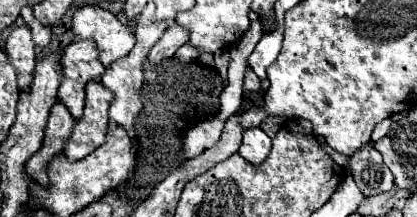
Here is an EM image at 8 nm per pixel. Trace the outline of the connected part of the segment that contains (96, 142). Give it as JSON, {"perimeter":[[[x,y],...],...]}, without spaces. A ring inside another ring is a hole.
{"perimeter":[[[89,81],[85,85],[85,111],[83,117],[75,123],[69,141],[63,147],[67,159],[83,159],[97,147],[105,143],[107,133],[107,111],[113,101],[113,93],[105,89],[99,81]]]}

